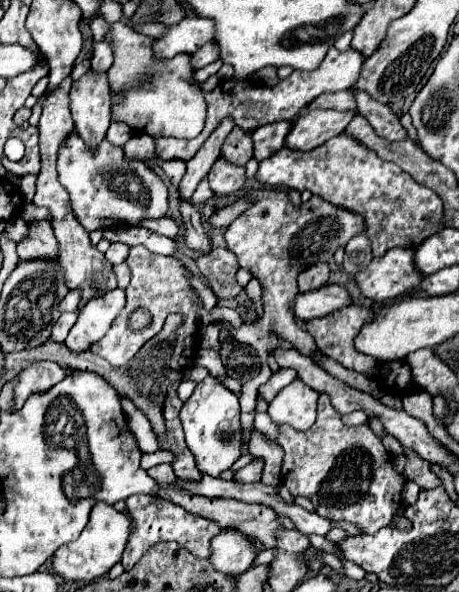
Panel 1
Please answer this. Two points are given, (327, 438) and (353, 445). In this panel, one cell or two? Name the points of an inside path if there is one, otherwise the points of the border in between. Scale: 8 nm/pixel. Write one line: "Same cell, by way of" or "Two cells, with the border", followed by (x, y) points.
Same cell, by way of (327, 439)

